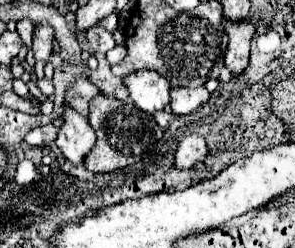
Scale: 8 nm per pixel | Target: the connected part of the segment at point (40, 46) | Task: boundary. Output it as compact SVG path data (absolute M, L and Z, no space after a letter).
M48 23L36 25L36 31L34 31L34 57L36 57L36 65L34 65L34 71L36 71L38 79L44 79L44 67L48 63L48 59L52 57L54 41L56 41L54 29Z

